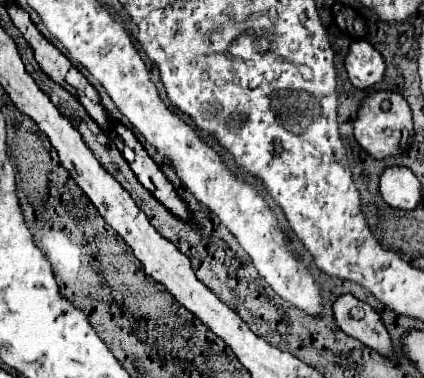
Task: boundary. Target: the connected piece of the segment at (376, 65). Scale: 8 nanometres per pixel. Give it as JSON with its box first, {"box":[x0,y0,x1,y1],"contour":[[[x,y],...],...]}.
{"box":[345,39,385,89],"contour":[[[363,39],[351,43],[345,67],[353,87],[357,89],[369,89],[385,77],[385,61],[381,53]]]}

